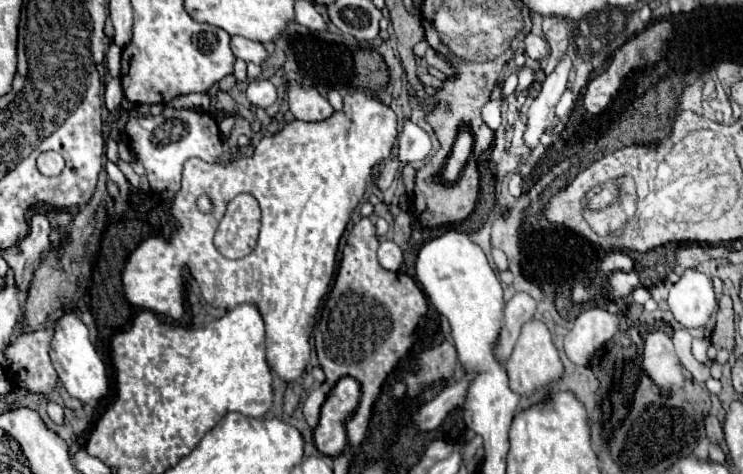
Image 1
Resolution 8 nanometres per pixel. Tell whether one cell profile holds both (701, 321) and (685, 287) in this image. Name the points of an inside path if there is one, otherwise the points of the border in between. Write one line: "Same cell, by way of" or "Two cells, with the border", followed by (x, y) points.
Same cell, by way of (697, 317)

